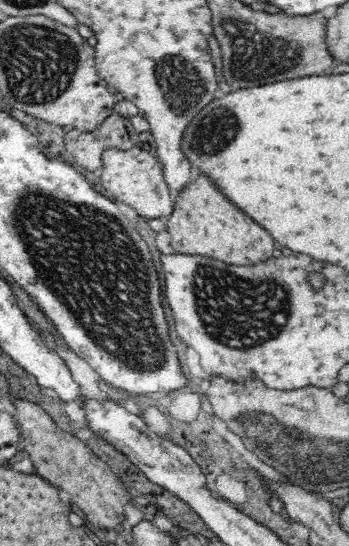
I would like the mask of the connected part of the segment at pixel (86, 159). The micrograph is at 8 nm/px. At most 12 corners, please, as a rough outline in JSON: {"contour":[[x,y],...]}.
{"contour":[[114,112],[96,131],[65,129],[65,148],[90,171],[104,150],[141,145],[130,118]]}

